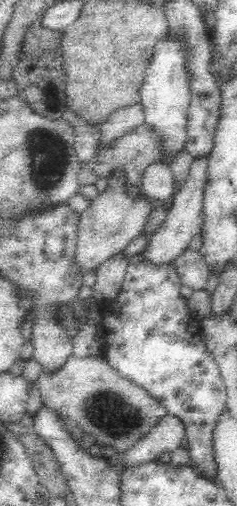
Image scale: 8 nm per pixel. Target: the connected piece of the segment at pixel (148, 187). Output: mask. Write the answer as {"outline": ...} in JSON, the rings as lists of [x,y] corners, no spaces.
{"outline":[[[152,162],[144,172],[142,190],[148,199],[156,202],[157,208],[170,208],[174,201],[177,188],[174,186],[173,175],[169,165]]]}

